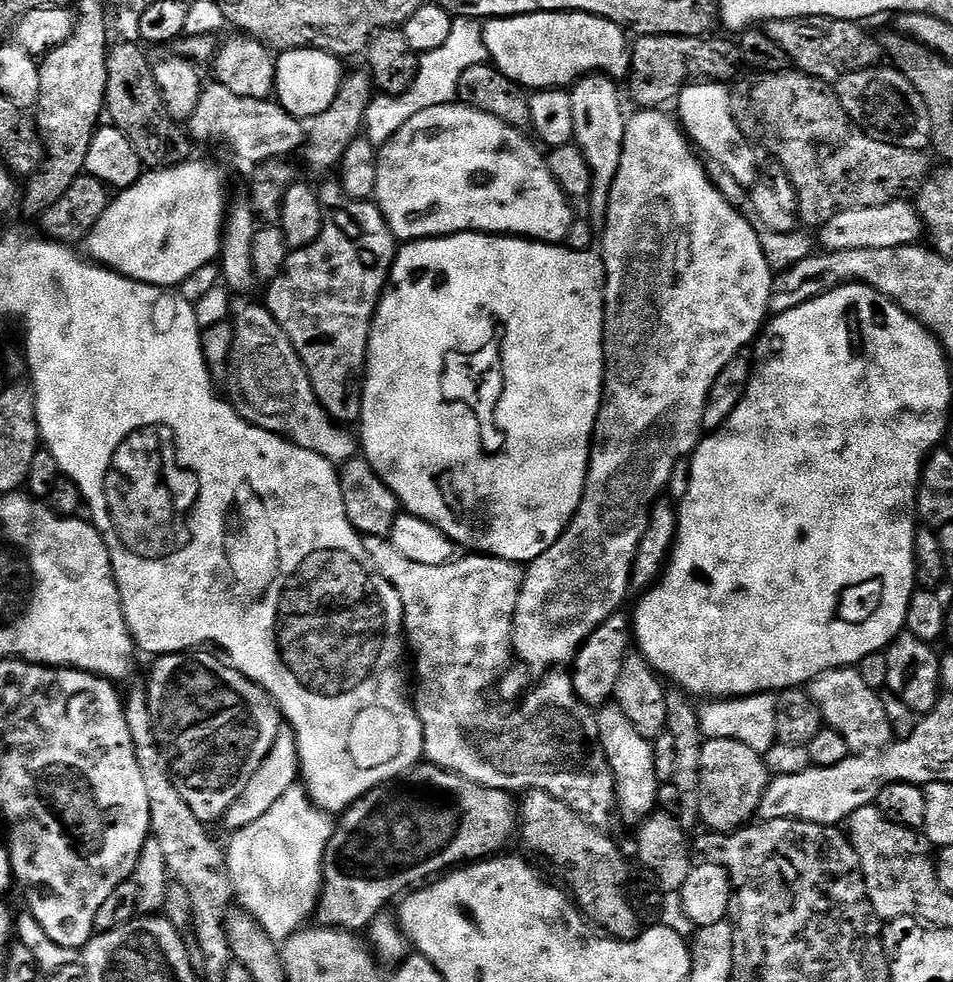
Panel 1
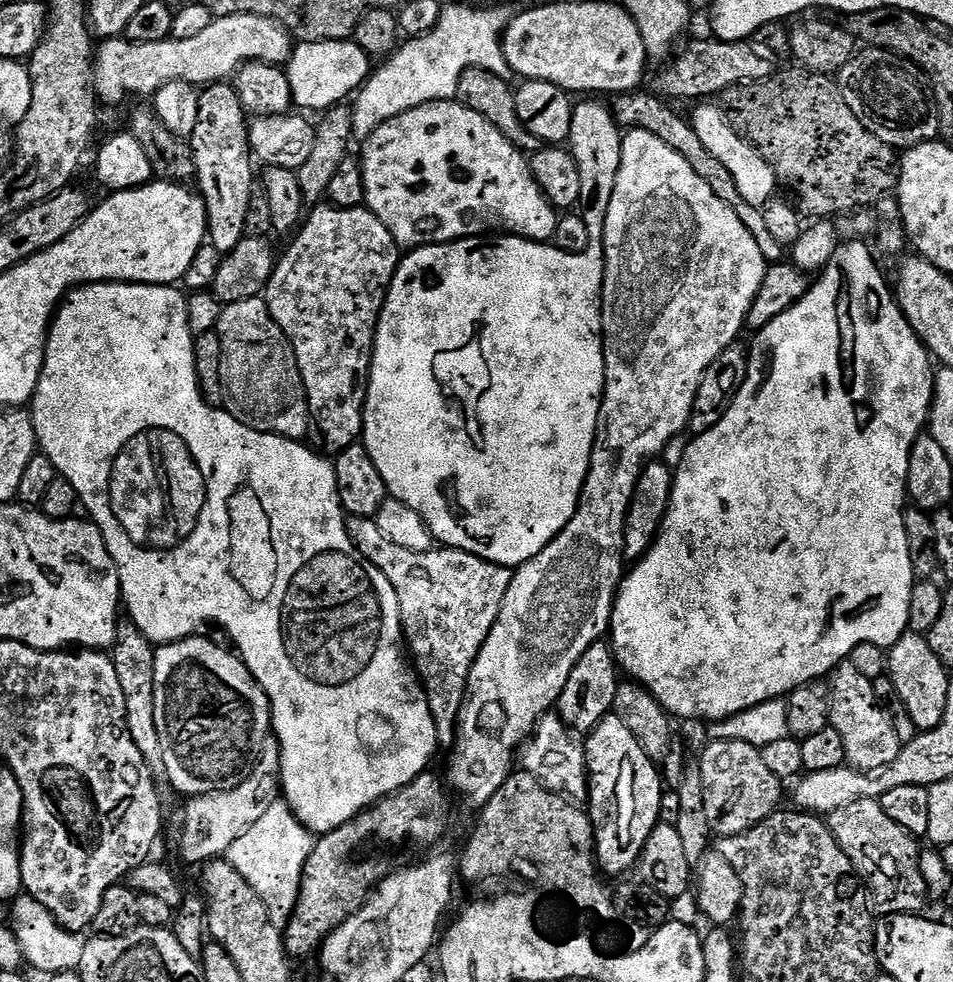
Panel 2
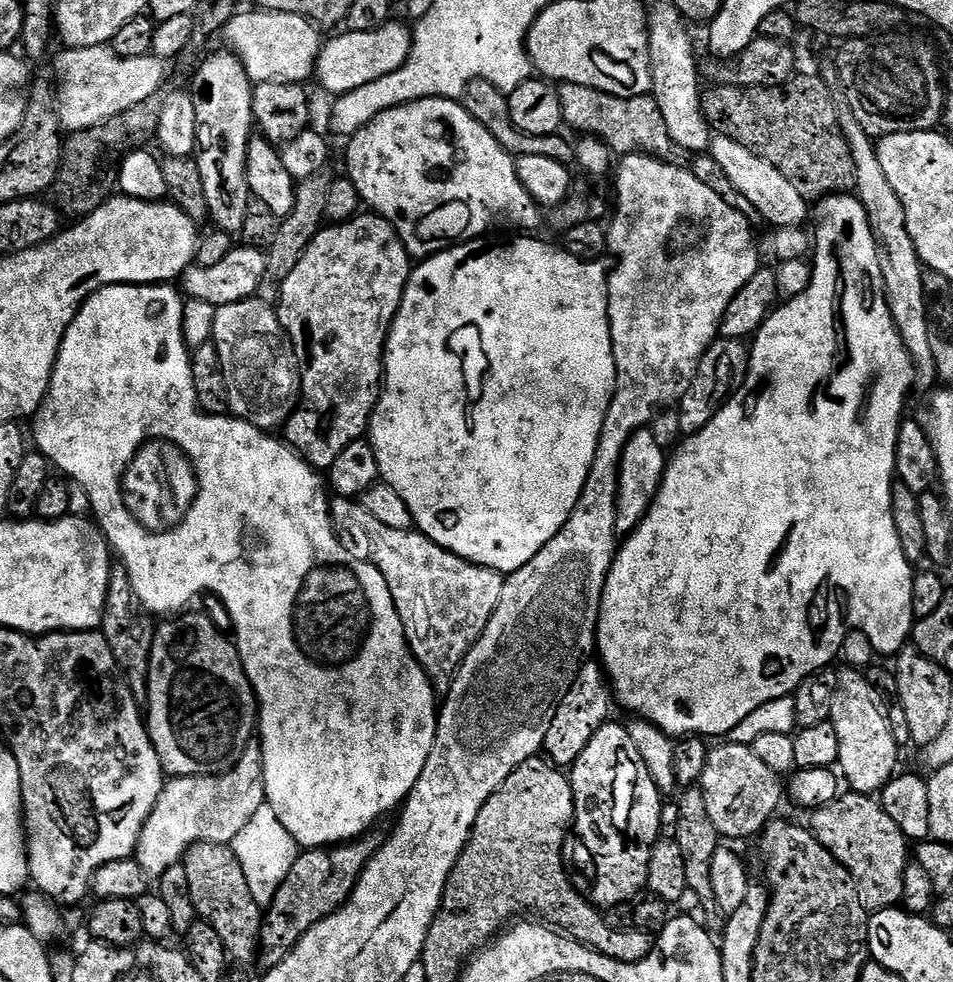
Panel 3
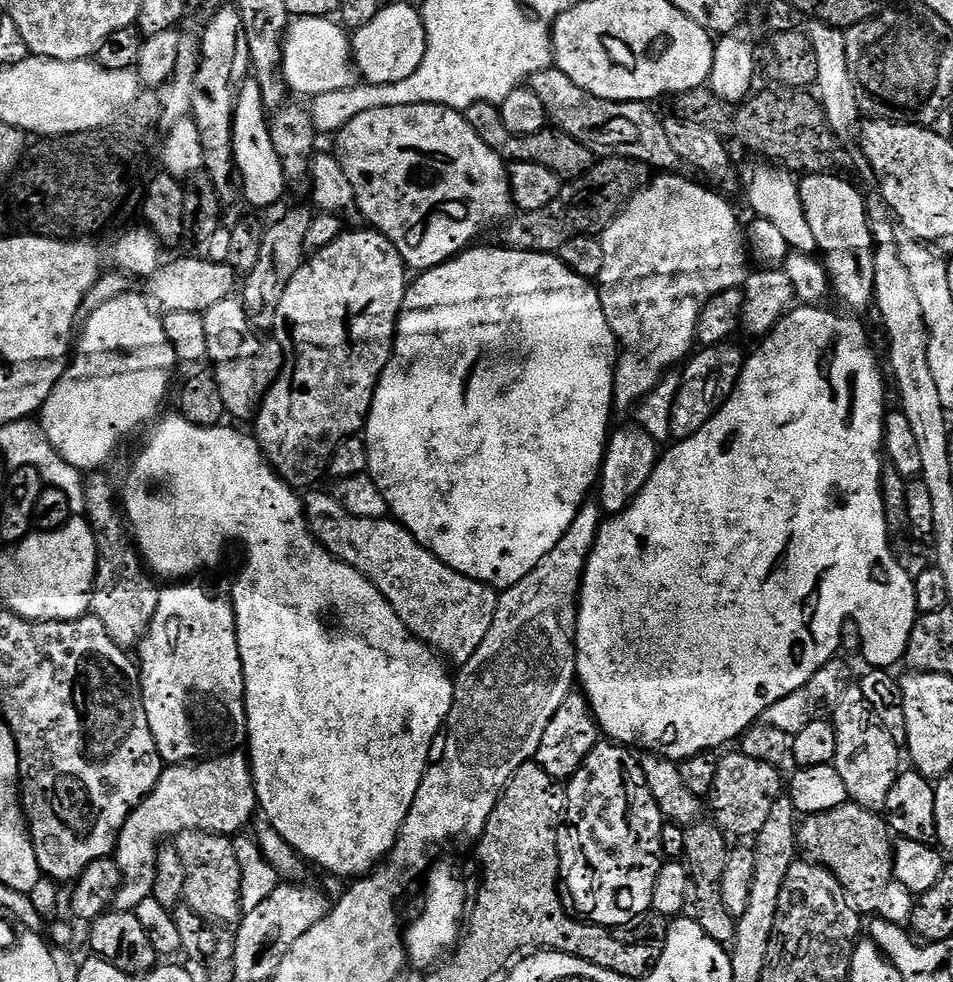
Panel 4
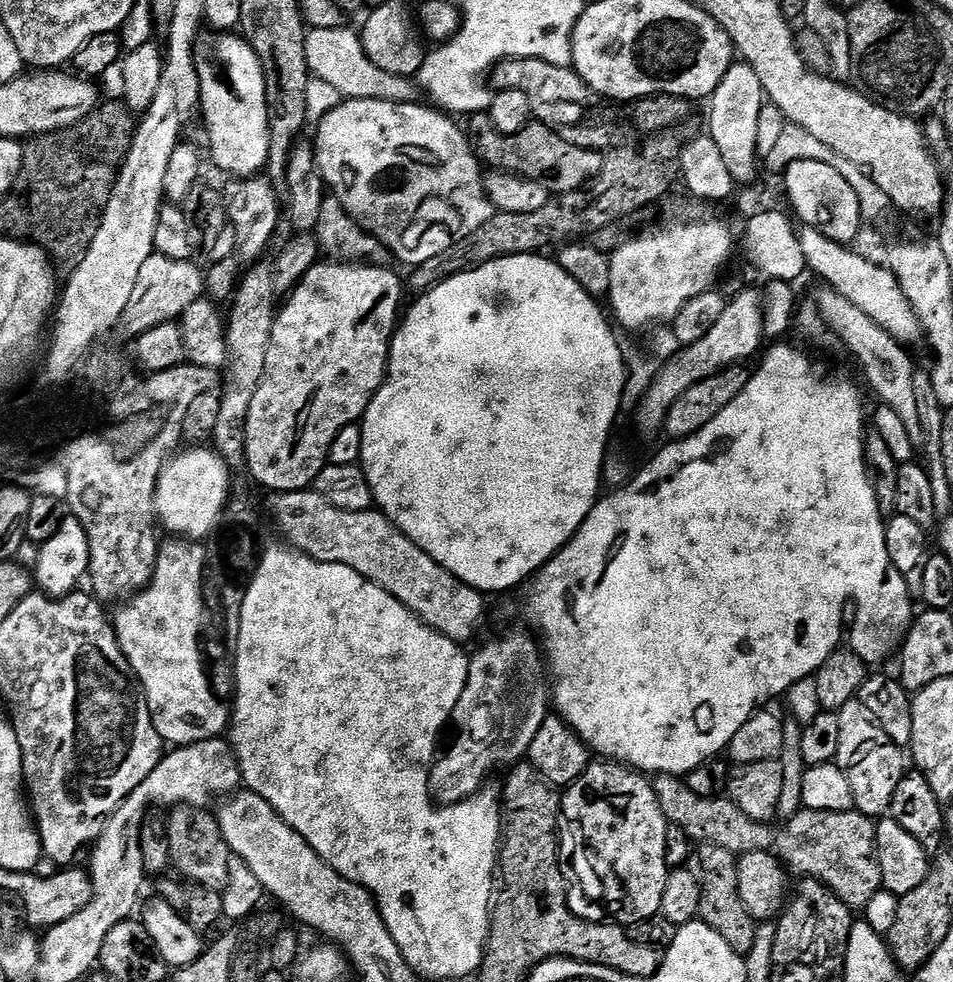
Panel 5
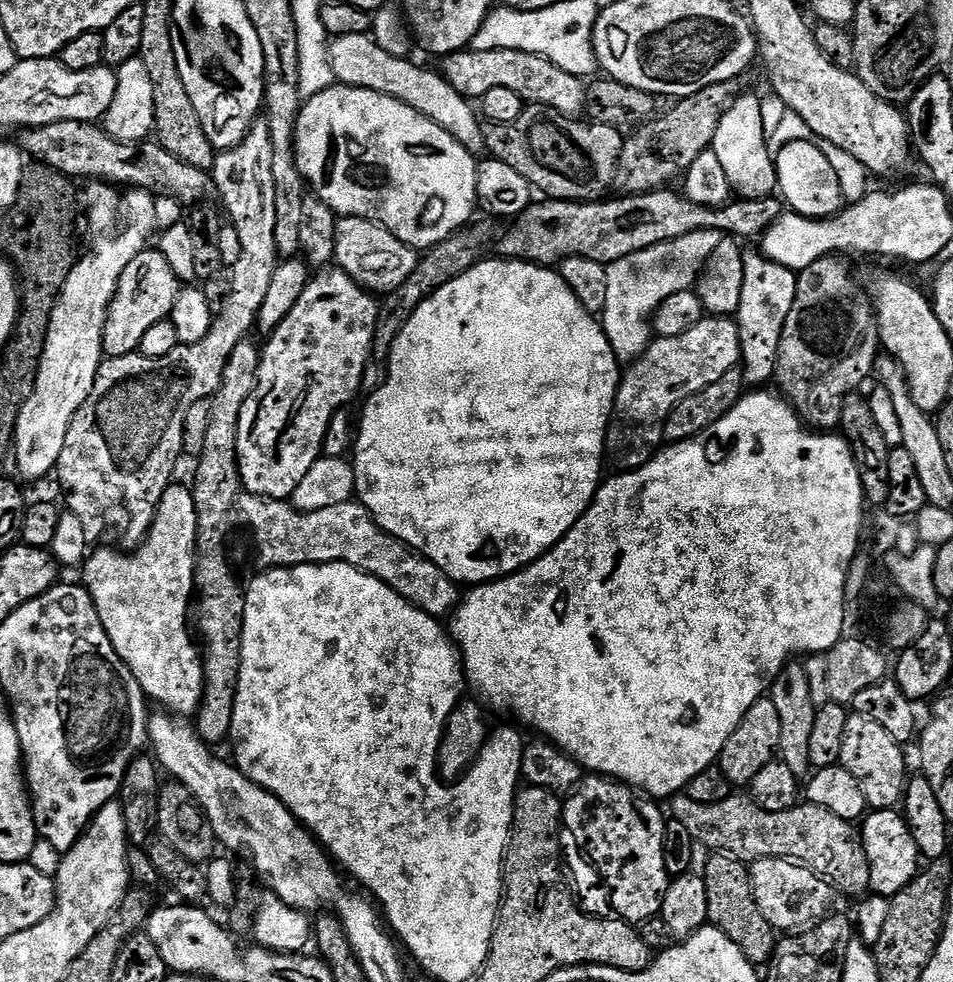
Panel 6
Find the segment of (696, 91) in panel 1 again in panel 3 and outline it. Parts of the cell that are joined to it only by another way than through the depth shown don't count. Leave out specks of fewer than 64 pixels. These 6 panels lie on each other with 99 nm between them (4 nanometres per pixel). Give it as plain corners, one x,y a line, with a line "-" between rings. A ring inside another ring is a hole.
717,135
712,141
710,154
714,158
714,162
718,162
718,166
722,166
726,178
730,178
730,182
734,182
734,190
739,190
744,197
750,198
750,203
758,209
761,221
769,220
773,229
798,228
805,223
803,220
807,216
809,219
809,201
804,200
802,194
798,194
798,190
794,190
794,186
786,178
786,174
782,174
782,170
770,166
770,162
758,158
758,154
746,150
746,146
738,146
738,142

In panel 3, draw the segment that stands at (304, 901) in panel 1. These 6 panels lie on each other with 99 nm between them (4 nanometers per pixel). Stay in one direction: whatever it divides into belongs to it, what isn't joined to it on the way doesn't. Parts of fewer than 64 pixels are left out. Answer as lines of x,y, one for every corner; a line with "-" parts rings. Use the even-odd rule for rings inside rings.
265,806
258,810
258,814
254,814
254,818
250,818
250,822
246,822
242,834
234,837
230,846
238,862
242,862
242,874
246,874
246,886
250,886
254,903
261,906
271,904
296,861
296,839
288,833
286,826
282,826
282,822
278,822
274,810

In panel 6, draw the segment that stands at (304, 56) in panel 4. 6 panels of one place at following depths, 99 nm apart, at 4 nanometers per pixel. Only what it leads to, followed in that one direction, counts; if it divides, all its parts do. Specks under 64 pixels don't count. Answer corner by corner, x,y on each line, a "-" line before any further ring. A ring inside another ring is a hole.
346,34
337,36
329,46
329,60
333,64
333,75
342,84
352,88
374,90
378,94
386,94
390,98
400,100
406,106
418,110
426,118
438,122
442,130
450,133
466,150
473,154
485,151
484,129
477,109
470,105
469,97
458,94
450,82
436,70
431,72
420,64
415,64
412,58
386,54
382,46
371,35

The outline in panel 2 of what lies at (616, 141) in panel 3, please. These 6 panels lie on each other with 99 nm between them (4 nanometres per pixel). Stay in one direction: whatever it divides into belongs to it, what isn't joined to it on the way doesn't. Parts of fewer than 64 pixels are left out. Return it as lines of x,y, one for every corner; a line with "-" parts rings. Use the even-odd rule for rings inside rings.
637,90
631,94
620,94
613,99
616,101
611,101
610,107
612,115
616,117
616,123
624,130
645,128
658,134
658,138
662,138
666,142
666,146
674,146
674,150
678,150
678,154
682,154
682,158
686,158
690,162
690,166
694,166
694,174
698,174
698,178
705,180
714,190
714,194
718,194
718,198
722,198
722,202
726,202
736,211
738,218
746,226
746,230
750,230
750,234
754,234
754,242
758,242
758,250
762,250
764,259
769,262
783,261
786,256
786,246
782,242
778,242
778,238
773,238
770,235
770,229
766,226
766,218
762,209
758,206
750,206
750,202
746,202
746,198
742,198
742,194
738,194
738,186
734,186
734,177
731,176
730,170
726,170
726,166
722,166
722,162
718,162
718,158
714,158
714,154
710,154
710,150
706,150
706,145
703,144
702,138
698,138
691,123
685,117
683,120
671,108
672,104
667,99
661,98
651,91
649,91
650,93
644,91

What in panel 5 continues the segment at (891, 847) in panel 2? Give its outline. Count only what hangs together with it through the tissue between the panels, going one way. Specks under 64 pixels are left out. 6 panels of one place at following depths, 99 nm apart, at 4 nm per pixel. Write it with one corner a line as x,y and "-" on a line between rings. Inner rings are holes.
804,808
779,825
781,828
776,836
774,852
791,871
793,868
794,871
801,872
801,877
819,880
839,903
853,910
863,910
870,898
874,898
874,894
882,890
882,870
876,857
876,825
877,821
873,817
863,816
855,810
827,812

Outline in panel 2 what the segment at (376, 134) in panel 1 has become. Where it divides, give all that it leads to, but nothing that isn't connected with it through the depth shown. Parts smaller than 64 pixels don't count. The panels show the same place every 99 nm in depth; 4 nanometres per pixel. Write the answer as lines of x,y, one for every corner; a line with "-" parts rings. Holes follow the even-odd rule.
452,4
443,9
432,32
424,36
414,36
405,39
400,47
387,57
385,68
377,67
364,81
360,91
355,93
352,109
352,134
357,141
368,139
378,126
382,126
390,118
402,114
406,110
414,110
423,104
435,100
451,100
456,96
458,82
468,68
485,68
502,77
509,75
510,69
504,57
502,37
504,29
508,27
510,12
504,8
471,8
468,4

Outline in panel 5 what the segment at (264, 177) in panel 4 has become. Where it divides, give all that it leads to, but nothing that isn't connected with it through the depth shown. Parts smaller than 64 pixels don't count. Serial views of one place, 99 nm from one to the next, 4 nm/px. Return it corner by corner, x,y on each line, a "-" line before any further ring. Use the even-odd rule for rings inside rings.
207,34
201,35
196,41
196,69
200,83
199,111
204,111
204,124
208,127
208,144
212,147
212,160
224,172
229,172
232,178
252,178
265,171
268,163
268,107
266,106
266,78
262,70
262,62
258,54
248,45
247,40
240,34

